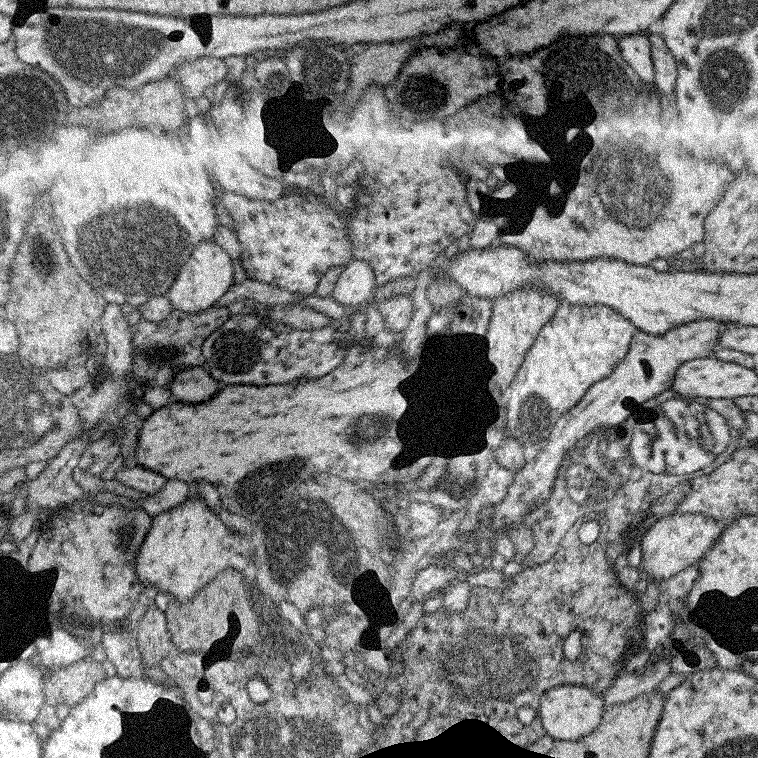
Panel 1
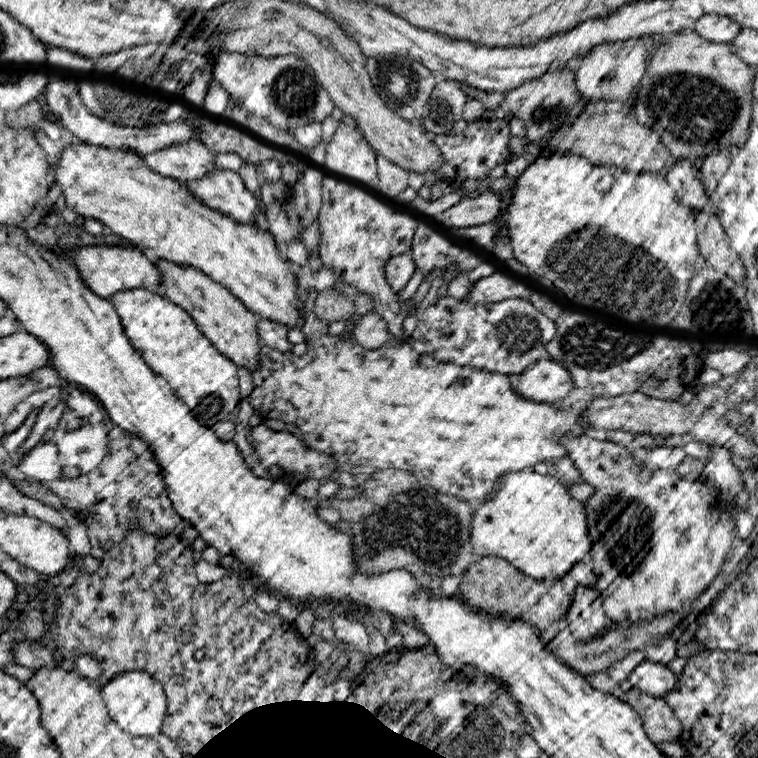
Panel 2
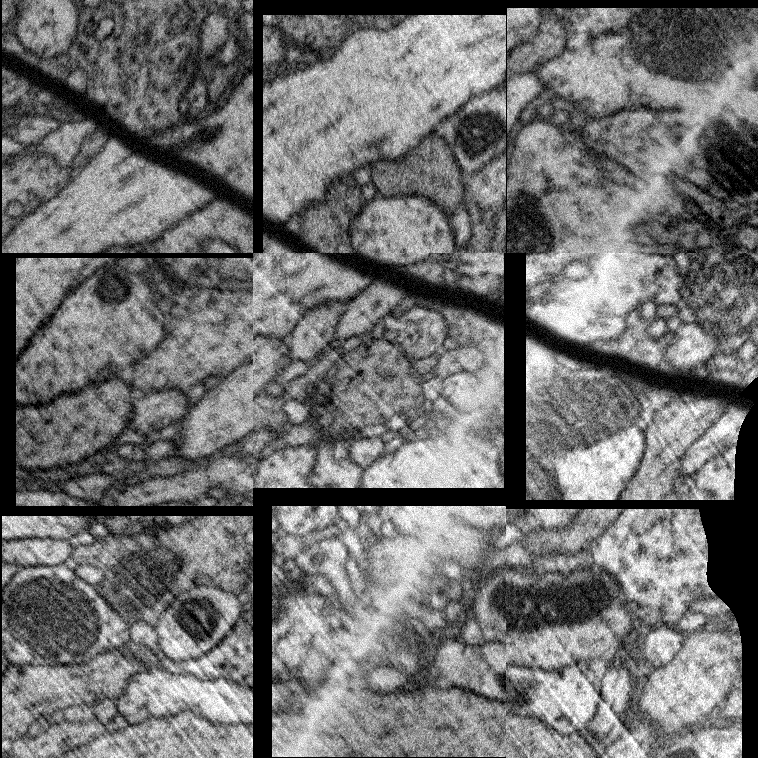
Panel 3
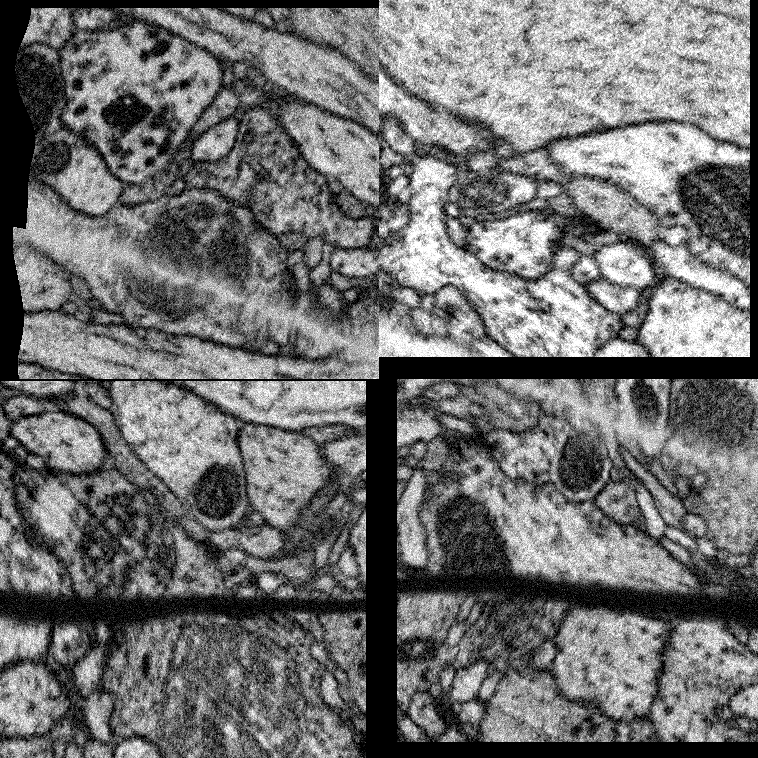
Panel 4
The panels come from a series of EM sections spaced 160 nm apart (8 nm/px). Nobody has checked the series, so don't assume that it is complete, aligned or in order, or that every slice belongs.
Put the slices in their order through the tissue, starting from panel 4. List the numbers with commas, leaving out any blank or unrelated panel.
4, 1, 2, 3

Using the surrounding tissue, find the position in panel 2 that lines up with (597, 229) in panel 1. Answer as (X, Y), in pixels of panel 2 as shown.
(155, 216)

